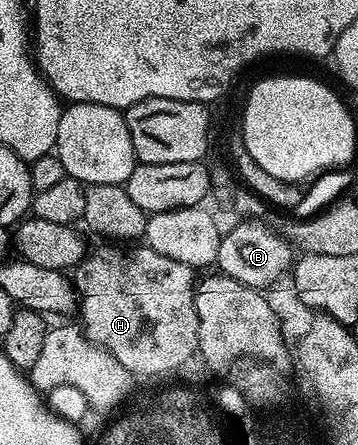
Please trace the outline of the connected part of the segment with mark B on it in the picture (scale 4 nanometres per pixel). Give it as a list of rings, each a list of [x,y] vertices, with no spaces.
[[[240,221],[220,237],[215,266],[219,274],[228,275],[247,287],[268,289],[279,284],[294,263],[294,248],[283,234],[271,231],[264,221]]]

